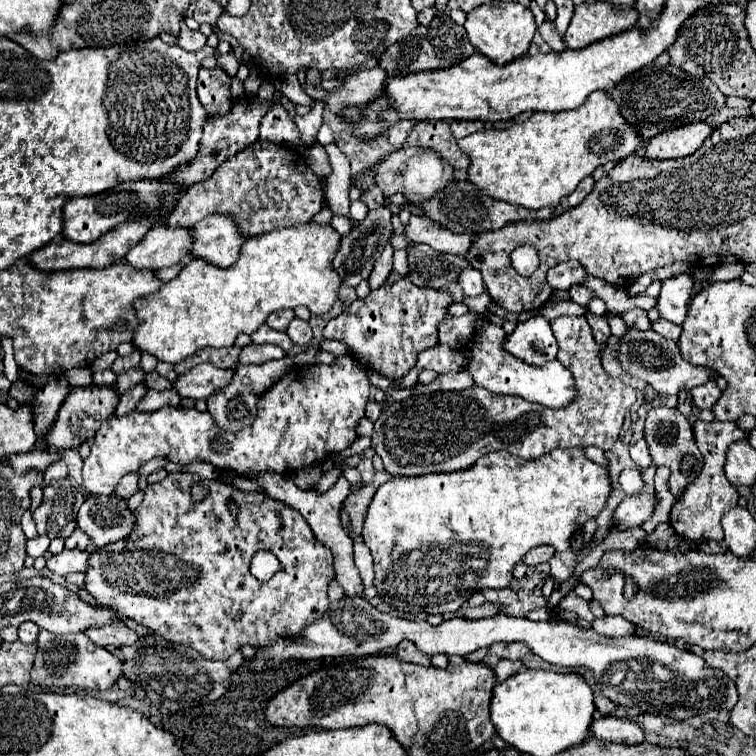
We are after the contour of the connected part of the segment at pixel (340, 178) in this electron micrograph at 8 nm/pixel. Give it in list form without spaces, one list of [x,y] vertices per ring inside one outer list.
[[[326,145],[326,153],[330,165],[332,165],[332,175],[328,177],[328,189],[326,189],[326,203],[336,215],[350,217],[350,161],[348,157],[334,145]]]

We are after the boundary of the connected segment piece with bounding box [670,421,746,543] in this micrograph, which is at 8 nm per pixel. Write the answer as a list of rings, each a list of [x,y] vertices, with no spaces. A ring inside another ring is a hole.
[[[696,421],[692,425],[692,431],[694,431],[694,439],[696,439],[698,449],[704,455],[704,467],[702,467],[700,475],[692,483],[688,483],[684,493],[674,503],[672,515],[670,515],[670,525],[684,539],[692,539],[696,543],[702,543],[702,541],[720,543],[724,539],[724,531],[722,531],[720,521],[722,521],[724,513],[728,513],[730,509],[734,509],[738,505],[738,497],[740,497],[740,493],[734,489],[732,483],[728,483],[728,479],[724,475],[726,453],[728,453],[732,443],[746,439],[746,431],[742,431],[732,421],[726,421],[726,423],[722,423],[722,421]]]

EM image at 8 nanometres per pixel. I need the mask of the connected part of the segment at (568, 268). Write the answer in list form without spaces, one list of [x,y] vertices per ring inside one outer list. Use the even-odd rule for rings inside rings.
[[[566,261],[560,263],[560,267],[552,267],[546,275],[548,285],[552,289],[568,289],[570,285],[578,285],[582,283],[582,279],[586,277],[586,271],[580,267],[580,263],[576,261]]]

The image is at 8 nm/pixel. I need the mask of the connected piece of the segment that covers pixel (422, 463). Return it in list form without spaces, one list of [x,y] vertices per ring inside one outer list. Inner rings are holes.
[[[560,317],[560,319],[554,319],[550,325],[554,331],[554,337],[558,339],[557,359],[570,369],[578,384],[578,395],[568,407],[548,409],[544,405],[530,403],[516,395],[488,393],[484,387],[478,387],[478,385],[468,387],[460,393],[434,391],[424,395],[412,395],[404,401],[394,401],[382,411],[380,419],[374,423],[374,433],[372,433],[372,449],[382,457],[384,469],[392,477],[416,477],[426,473],[446,473],[446,471],[468,469],[490,451],[508,451],[522,459],[538,459],[538,455],[544,455],[558,447],[564,449],[564,447],[596,445],[608,451],[618,441],[624,415],[636,401],[636,393],[630,385],[614,381],[612,377],[606,375],[606,371],[600,365],[598,345],[584,317]]]

